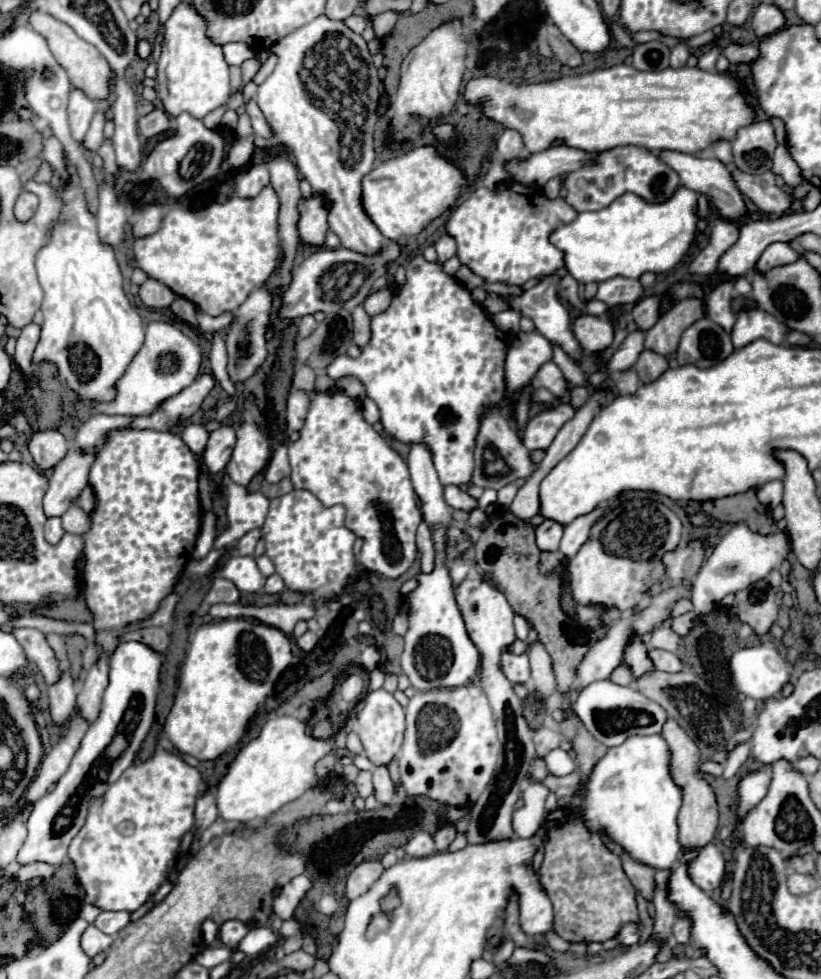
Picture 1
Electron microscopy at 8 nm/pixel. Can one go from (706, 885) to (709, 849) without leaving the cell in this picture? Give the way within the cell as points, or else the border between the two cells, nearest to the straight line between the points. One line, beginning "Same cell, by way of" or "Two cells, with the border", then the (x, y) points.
Same cell, by way of (704, 883)

